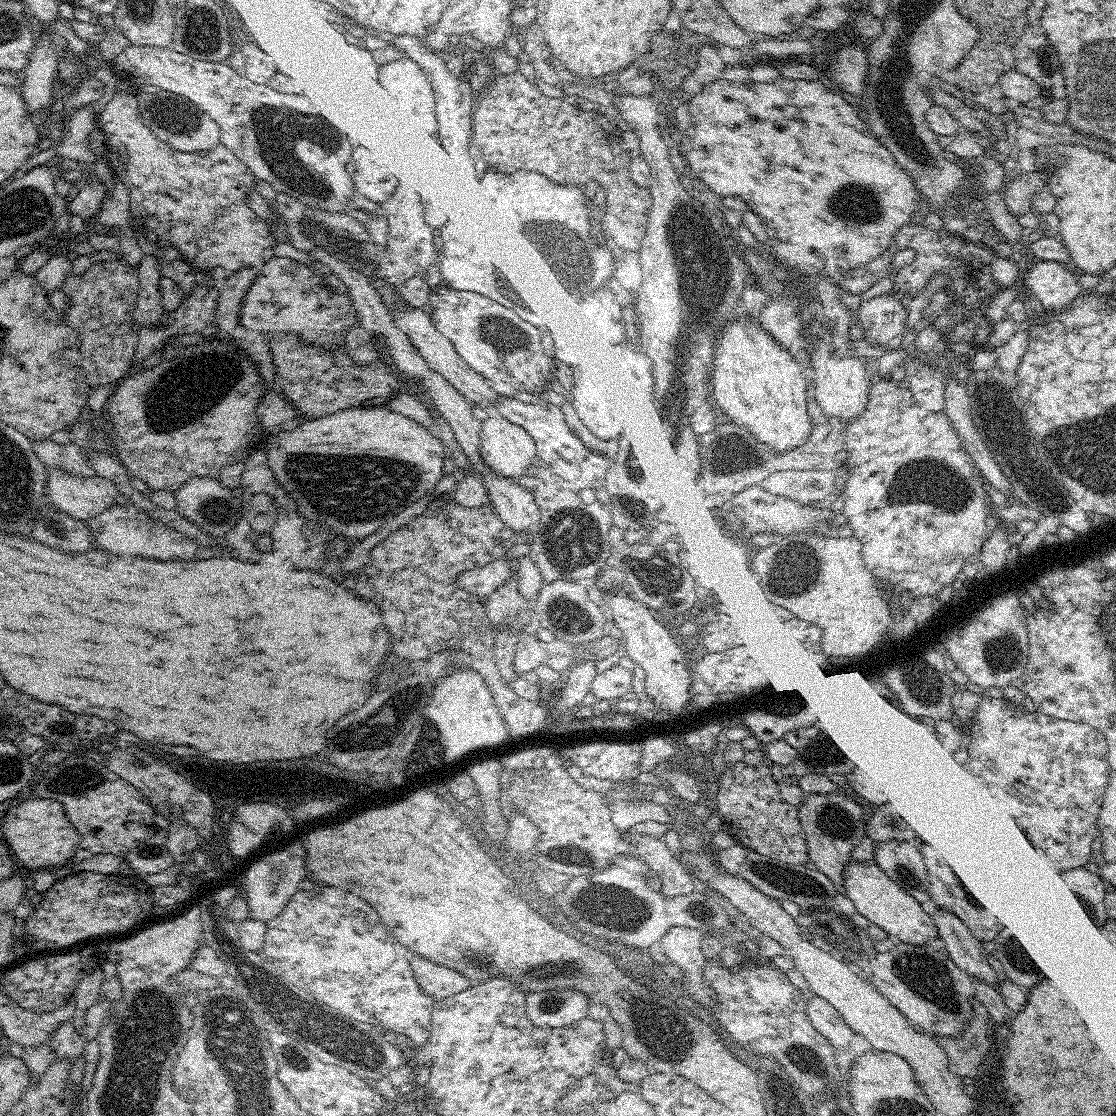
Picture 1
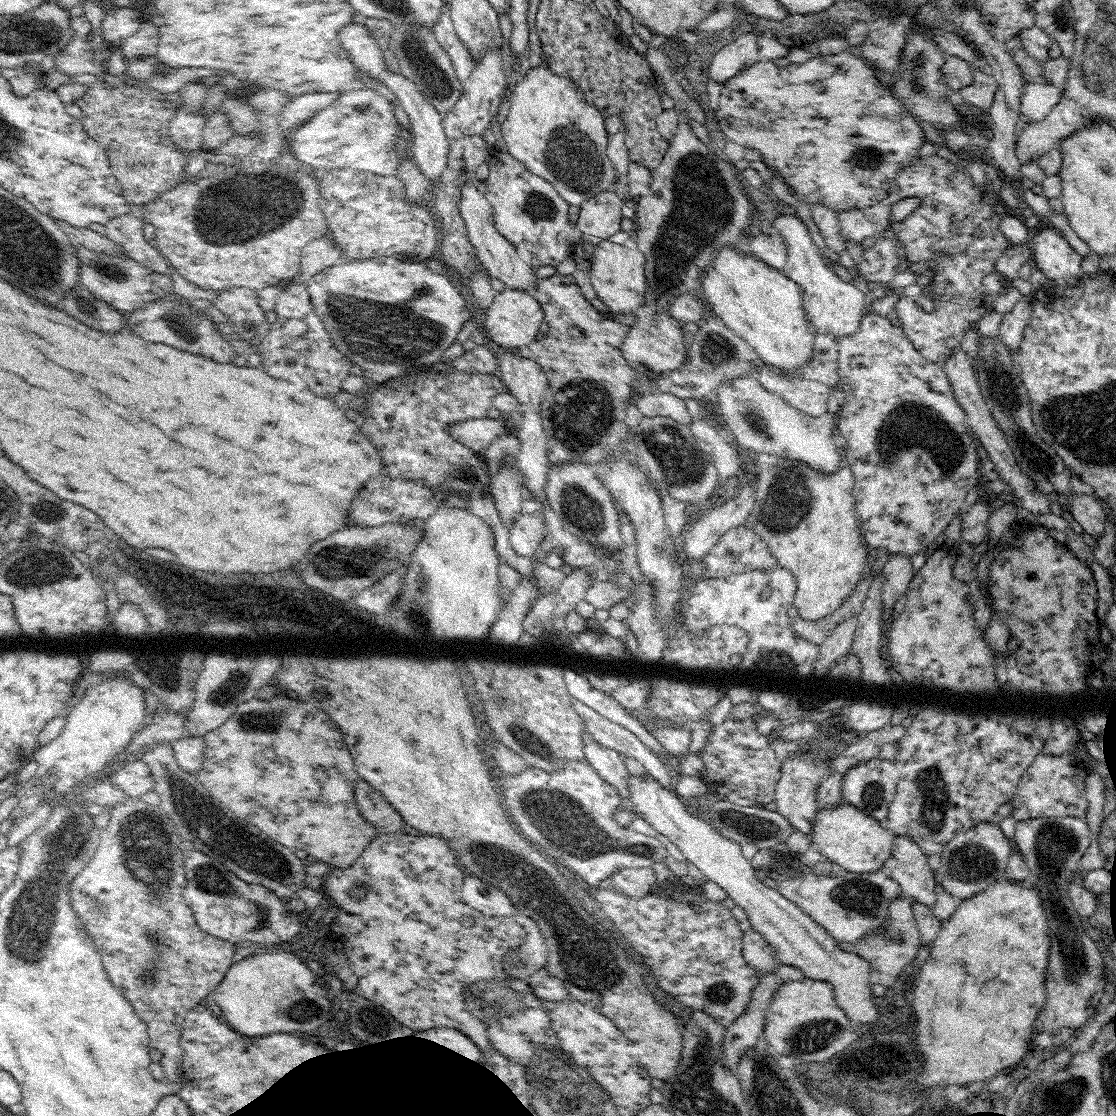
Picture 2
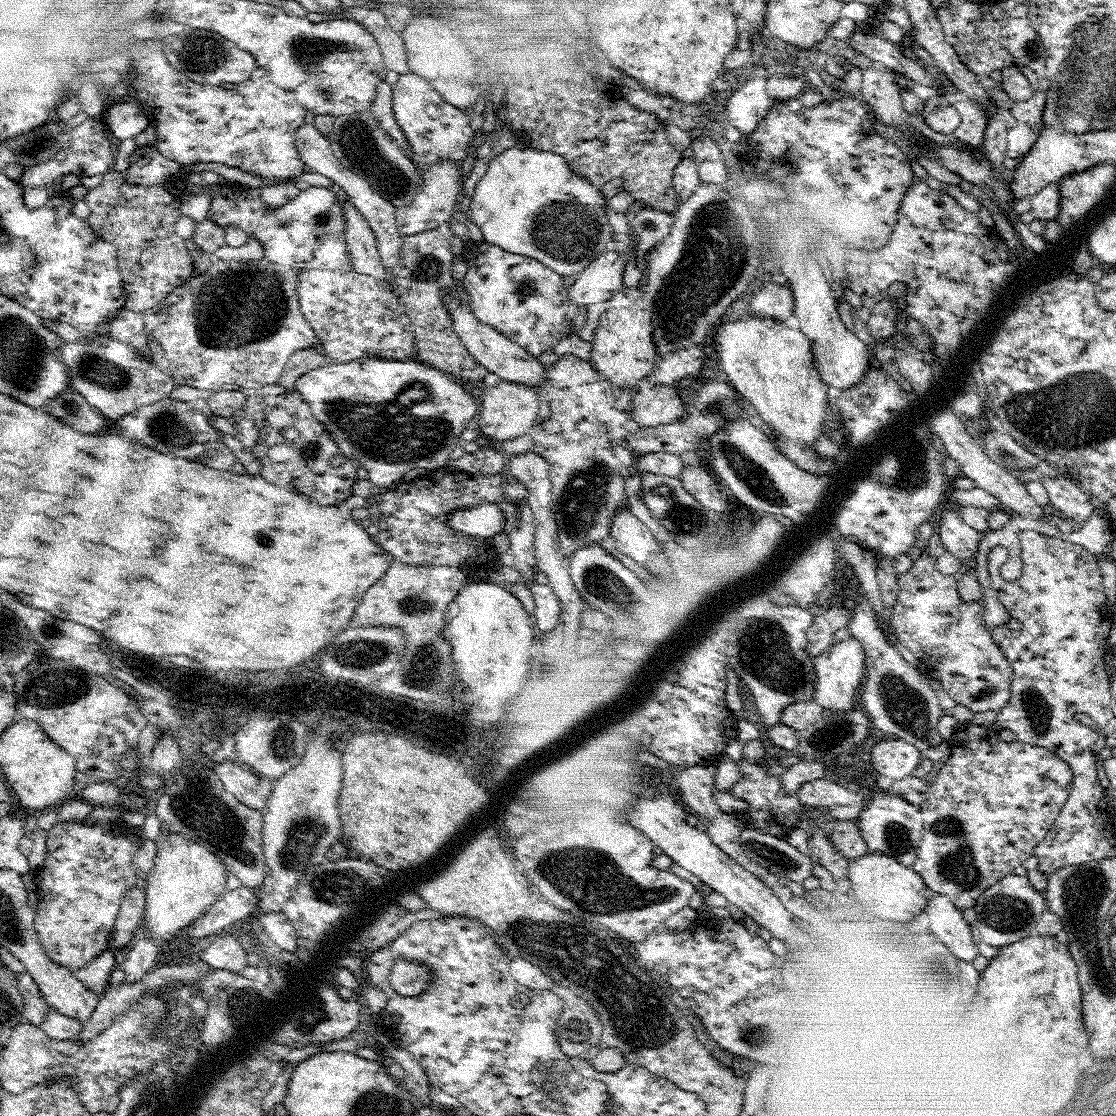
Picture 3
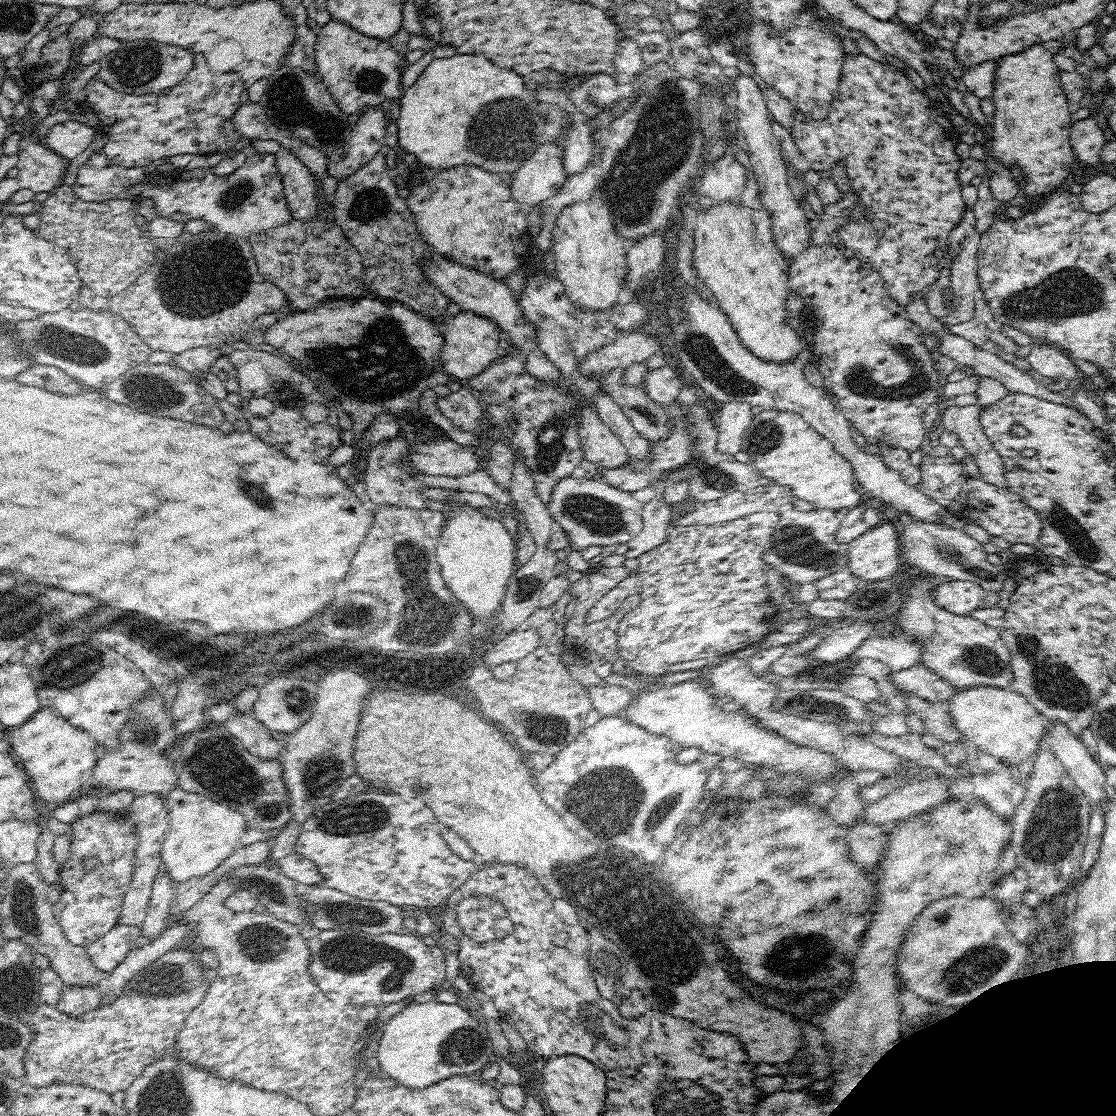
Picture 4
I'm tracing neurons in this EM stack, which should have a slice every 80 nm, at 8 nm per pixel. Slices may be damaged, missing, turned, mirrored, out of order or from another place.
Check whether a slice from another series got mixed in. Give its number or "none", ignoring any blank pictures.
none

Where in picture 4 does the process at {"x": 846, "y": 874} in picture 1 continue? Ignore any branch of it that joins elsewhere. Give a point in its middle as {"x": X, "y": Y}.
{"x": 1001, "y": 722}

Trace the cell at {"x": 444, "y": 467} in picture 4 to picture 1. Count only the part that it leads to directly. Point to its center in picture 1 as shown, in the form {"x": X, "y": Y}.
{"x": 486, "y": 580}

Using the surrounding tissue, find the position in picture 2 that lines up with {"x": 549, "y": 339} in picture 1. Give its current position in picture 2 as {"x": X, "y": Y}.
{"x": 578, "y": 213}

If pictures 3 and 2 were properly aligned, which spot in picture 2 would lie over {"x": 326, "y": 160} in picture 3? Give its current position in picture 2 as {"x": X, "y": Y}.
{"x": 378, "y": 62}

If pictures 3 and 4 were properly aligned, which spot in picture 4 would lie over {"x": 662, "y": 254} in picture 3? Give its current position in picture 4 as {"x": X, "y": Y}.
{"x": 610, "y": 130}

